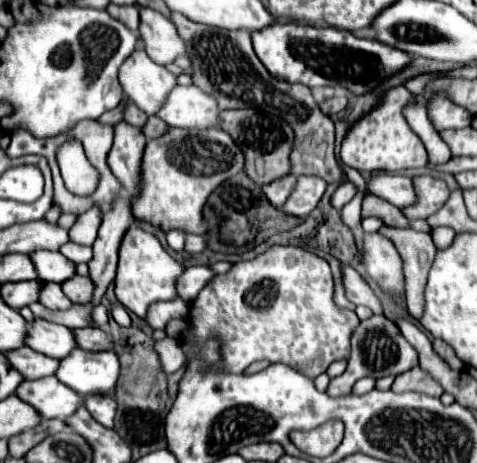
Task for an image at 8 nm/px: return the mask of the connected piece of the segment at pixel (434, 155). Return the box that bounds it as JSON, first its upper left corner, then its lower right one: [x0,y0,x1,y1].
[408,109,450,165]

